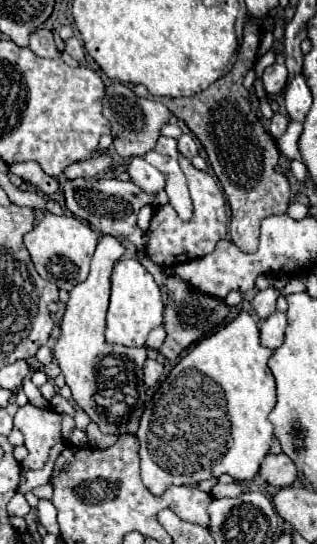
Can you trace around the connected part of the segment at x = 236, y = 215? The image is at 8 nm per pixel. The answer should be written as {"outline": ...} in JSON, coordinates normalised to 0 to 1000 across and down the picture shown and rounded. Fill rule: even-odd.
{"outline":[[[779,39],[748,116],[710,142],[697,142],[647,167],[609,178],[495,182],[558,219],[584,226],[640,267],[653,281],[653,296],[672,307],[678,322],[691,325],[716,369],[729,377],[729,443],[760,461],[792,461],[792,465],[811,458],[823,403],[849,395],[899,392],[918,369],[912,329],[893,318],[868,314],[868,303],[880,296],[874,263],[817,226],[817,215],[785,182],[785,167],[767,160],[767,145],[779,131],[811,112],[817,79],[823,79],[823,50],[804,39]]]}

